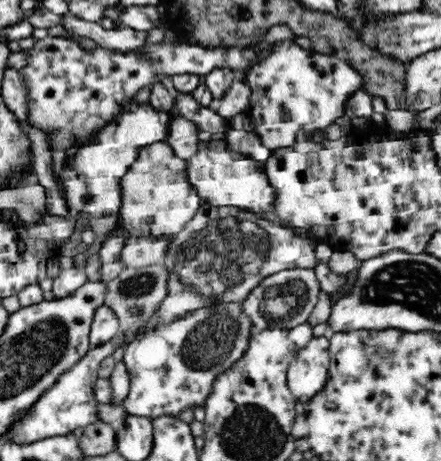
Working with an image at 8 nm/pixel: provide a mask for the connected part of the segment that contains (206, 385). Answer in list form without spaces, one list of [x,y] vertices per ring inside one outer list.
[[[219,302],[211,307],[203,307],[203,309],[199,309],[199,311],[193,311],[193,313],[189,313],[187,317],[181,317],[178,320],[172,321],[170,324],[157,326],[156,328],[147,330],[145,333],[141,332],[140,334],[137,334],[134,337],[134,340],[126,345],[124,357],[122,359],[123,363],[126,365],[130,380],[130,388],[127,397],[124,399],[123,405],[127,413],[141,417],[148,417],[151,420],[163,415],[177,416],[178,413],[183,411],[183,409],[194,409],[197,405],[203,405],[203,403],[205,403],[205,399],[207,399],[207,395],[211,393],[211,386],[213,386],[217,375],[228,371],[239,357],[243,357],[243,353],[247,351],[249,336],[252,333],[254,333],[254,329],[251,327],[251,320],[247,319],[247,315],[243,313],[241,303]]]

